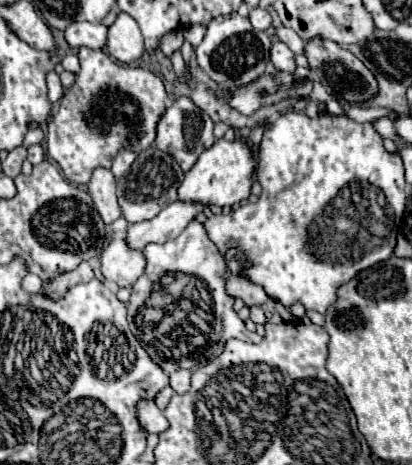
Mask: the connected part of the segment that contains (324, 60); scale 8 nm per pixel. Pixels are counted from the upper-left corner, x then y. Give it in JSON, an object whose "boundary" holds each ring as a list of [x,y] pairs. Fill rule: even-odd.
{"boundary":[[[312,38],[304,46],[304,54],[308,58],[310,70],[316,74],[316,78],[322,82],[322,86],[332,96],[344,98],[348,102],[366,102],[376,94],[378,84],[376,84],[374,74],[354,54],[350,54],[346,48],[340,48],[336,42],[322,40],[322,38]]]}

